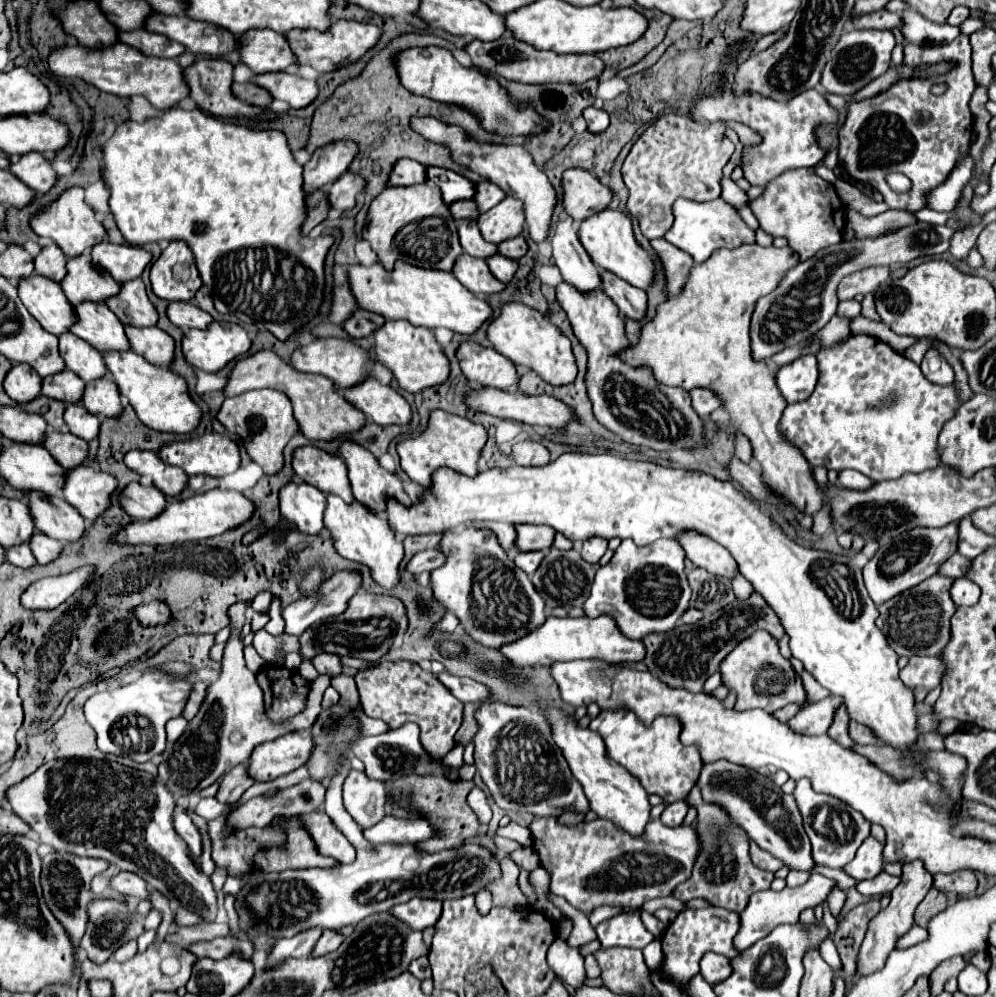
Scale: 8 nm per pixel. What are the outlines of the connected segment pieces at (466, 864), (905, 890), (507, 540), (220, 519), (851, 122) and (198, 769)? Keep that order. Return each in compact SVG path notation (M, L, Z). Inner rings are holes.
M350 763L342 765L328 785L324 813L348 837L358 841L356 861L336 869L288 869L280 873L254 873L236 897L240 927L252 927L268 937L294 937L306 929L342 929L356 925L372 913L390 911L394 905L412 897L458 899L474 895L500 875L498 857L480 845L460 845L458 849L434 855L418 853L414 845L372 845L364 839L362 827L354 823L342 805L342 783L350 771Z
M920 861L906 863L902 867L900 885L890 893L890 903L880 913L876 913L872 923L868 923L868 933L862 941L862 947L860 947L860 953L858 953L858 959L856 959L856 979L868 977L868 973L874 973L876 969L884 967L884 961L888 959L890 951L894 951L896 939L900 935L904 935L914 925L912 915L914 915L918 903L930 891L930 887L932 887L932 875L928 875L928 871L924 869L924 865Z
M474 523L474 525L476 527L488 527L488 529L492 529L498 535L500 545L504 545L504 551L510 553L510 555L516 553L516 547L514 547L516 533L514 533L512 525L508 525L508 523Z
M212 489L184 501L174 501L166 505L166 509L158 517L152 517L148 521L130 521L128 525L124 525L124 529L120 529L120 541L128 541L128 545L172 545L194 539L208 539L238 527L252 515L252 511L252 501L248 501L242 493Z
M958 35L954 41L944 45L906 45L904 47L904 63L906 65L920 65L920 63L934 63L934 61L956 61L956 67L942 75L938 83L946 83L948 89L942 95L932 95L932 87L936 85L932 79L912 79L912 81L898 81L888 91L860 101L852 103L848 107L846 123L840 129L840 145L838 145L838 157L844 163L850 177L854 177L860 183L872 185L878 189L884 197L884 203L892 209L910 209L918 211L926 207L926 197L936 189L948 173L954 169L956 159L964 149L970 145L972 135L972 113L970 113L970 99L976 89L976 81L972 81L972 61L970 61L970 43L968 35ZM888 171L900 171L910 177L912 189L908 193L894 193L884 183L884 175Z
M236 601L234 605L228 607L228 619L232 633L226 641L224 647L224 657L222 657L222 667L220 667L220 677L208 685L206 697L200 705L200 711L196 717L188 723L188 729L184 735L172 745L166 747L162 753L162 763L158 765L158 777L164 781L168 791L178 797L178 795L188 795L188 793L198 793L204 787L212 785L218 781L228 769L244 763L250 755L250 751L264 741L276 739L284 733L290 733L292 729L308 729L318 713L320 713L320 703L324 689L330 685L332 677L330 675L318 675L312 685L310 685L310 701L302 713L296 717L288 719L282 725L274 725L268 721L262 705L262 689L256 683L256 675L248 671L242 655L242 627L246 621L246 609L250 607L250 601Z

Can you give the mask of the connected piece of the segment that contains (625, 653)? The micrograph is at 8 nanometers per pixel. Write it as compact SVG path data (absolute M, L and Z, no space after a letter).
M608 615L590 619L590 617L548 617L540 627L532 633L520 637L520 641L512 641L498 649L512 667L552 667L556 661L574 661L574 659L602 659L608 663L620 661L642 661L644 645L640 641L628 639L616 627L616 621Z

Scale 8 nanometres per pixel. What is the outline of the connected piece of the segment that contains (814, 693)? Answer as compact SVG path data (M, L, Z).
M806 669L802 671L802 681L804 681L804 689L808 689L808 703L816 703L824 697L828 697L828 689L824 689Z

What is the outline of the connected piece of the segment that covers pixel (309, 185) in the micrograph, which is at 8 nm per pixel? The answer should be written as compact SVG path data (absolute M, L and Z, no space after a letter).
M334 141L314 151L312 159L304 165L304 193L312 189L324 189L332 185L356 155L356 143L352 141Z

